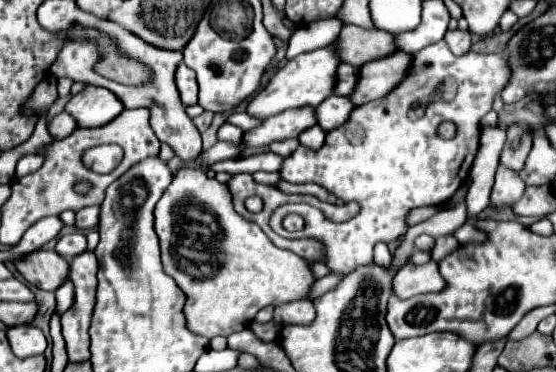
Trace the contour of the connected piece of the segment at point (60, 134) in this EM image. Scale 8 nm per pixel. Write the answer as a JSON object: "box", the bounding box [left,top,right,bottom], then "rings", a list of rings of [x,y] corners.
{"box":[48,112,76,140],"rings":[[[60,112],[58,116],[54,116],[54,118],[50,120],[50,124],[48,124],[48,132],[50,132],[50,136],[56,138],[56,140],[72,134],[74,130],[76,130],[76,122],[74,122],[74,118],[68,116],[66,112]]]}

